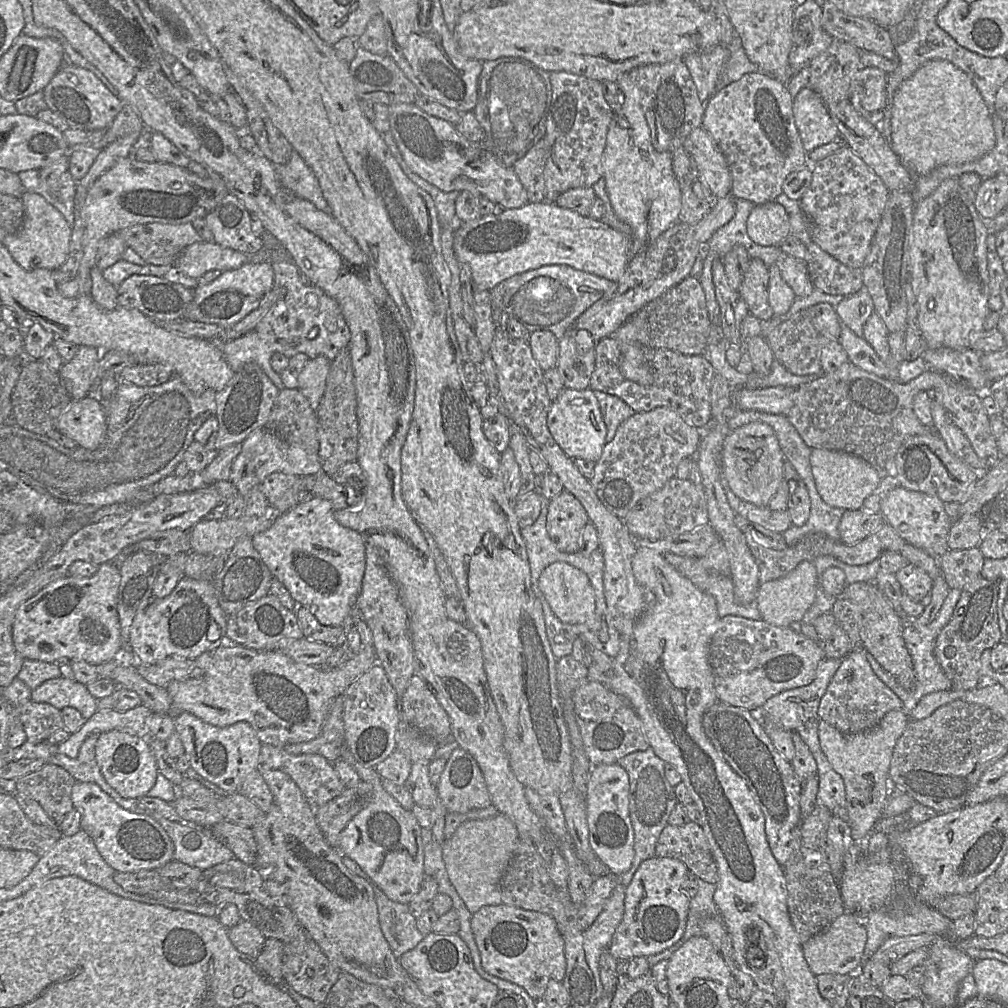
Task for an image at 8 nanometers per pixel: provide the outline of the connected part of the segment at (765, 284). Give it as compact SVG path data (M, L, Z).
M750 258L739 293L747 304L750 314L762 322L774 317L769 304L769 270L762 260Z

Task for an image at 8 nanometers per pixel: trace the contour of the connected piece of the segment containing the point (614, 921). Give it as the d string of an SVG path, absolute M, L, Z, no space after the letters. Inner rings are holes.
M618 882L603 910L584 932L583 948L586 962L591 969L596 986L597 999L601 998L603 987L600 980L600 957L608 950L613 935L624 915L624 898L626 887Z

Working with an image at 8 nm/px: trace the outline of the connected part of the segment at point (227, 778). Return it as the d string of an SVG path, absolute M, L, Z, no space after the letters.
M183 712L174 719L174 725L189 758L190 768L226 793L239 792L245 778L258 769L262 743L249 723L239 721L227 727L217 727Z

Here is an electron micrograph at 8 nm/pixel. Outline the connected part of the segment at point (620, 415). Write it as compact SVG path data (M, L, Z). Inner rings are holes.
M594 391L594 394L607 429L606 443L608 443L615 437L618 427L637 412L617 396L602 391Z

